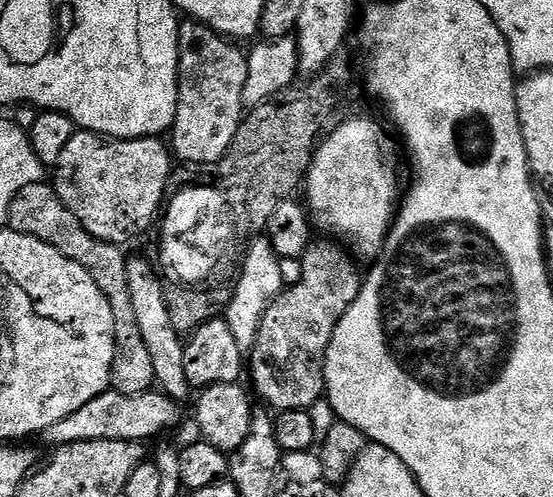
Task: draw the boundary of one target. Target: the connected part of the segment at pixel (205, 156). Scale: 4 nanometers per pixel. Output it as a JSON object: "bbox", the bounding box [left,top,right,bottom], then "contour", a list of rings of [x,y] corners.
{"bbox":[169,18,247,166],"contour":[[[190,18],[184,19],[179,25],[179,93],[177,94],[177,114],[175,115],[175,122],[169,129],[169,147],[173,153],[176,161],[182,162],[187,166],[200,166],[199,164],[208,164],[214,166],[218,164],[222,156],[229,150],[229,146],[233,142],[233,138],[237,134],[237,130],[241,126],[245,109],[242,104],[242,94],[244,93],[247,56],[244,49],[241,50],[238,43],[232,42],[228,37],[222,36],[219,32],[215,32],[208,24],[200,24],[198,20]]]}

